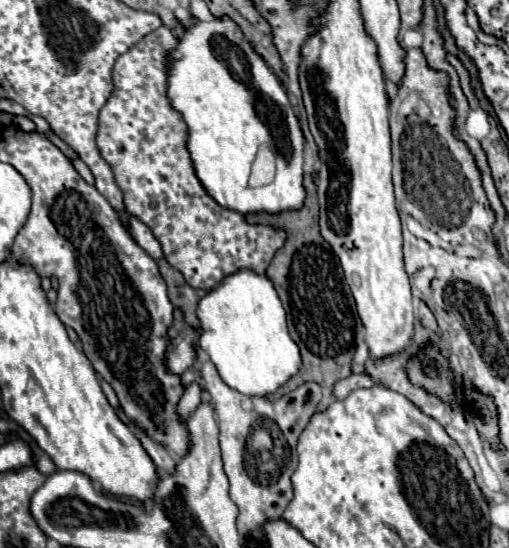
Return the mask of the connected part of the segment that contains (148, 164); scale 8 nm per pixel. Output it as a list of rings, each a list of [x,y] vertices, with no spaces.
[[[159,27],[115,61],[113,93],[99,115],[97,149],[115,173],[115,181],[123,191],[125,209],[151,229],[155,239],[161,243],[169,265],[177,269],[191,287],[213,289],[237,271],[255,271],[265,275],[275,251],[281,247],[281,241],[285,241],[285,233],[271,225],[249,225],[241,213],[217,205],[205,193],[193,173],[189,151],[185,149],[185,123],[177,113],[173,113],[173,109],[169,109],[169,99],[165,97],[165,49],[169,49],[169,45],[173,45],[173,31]]]

